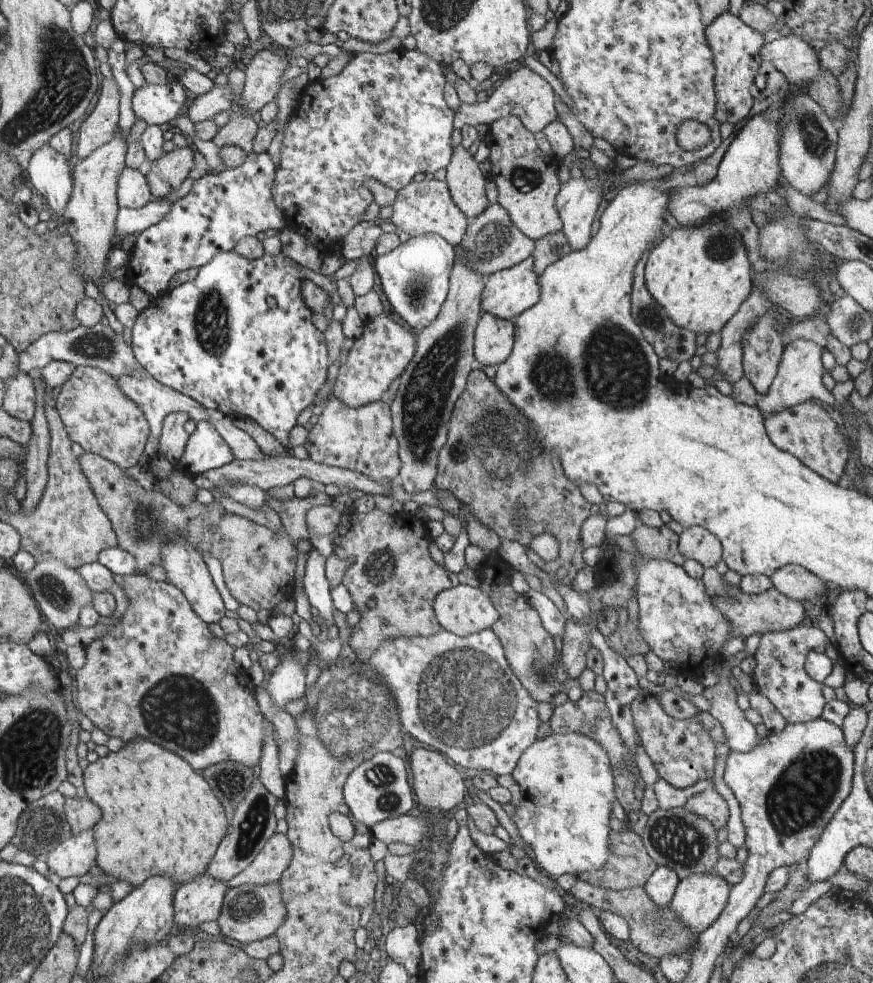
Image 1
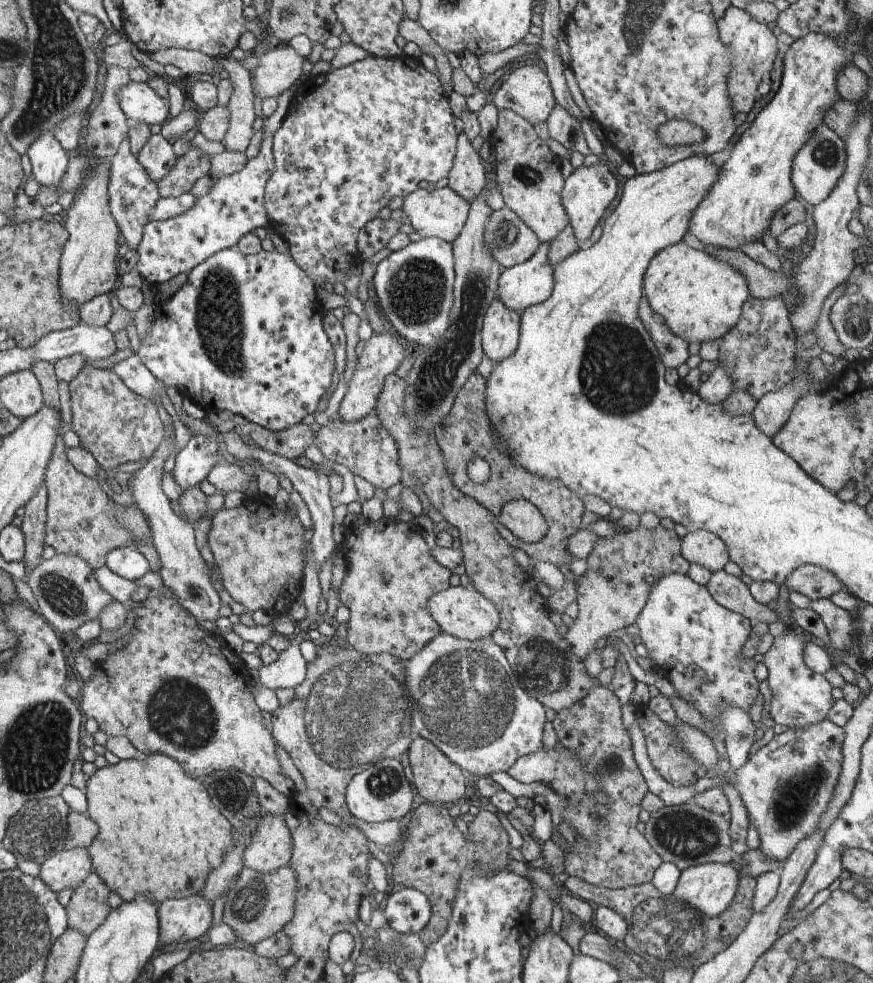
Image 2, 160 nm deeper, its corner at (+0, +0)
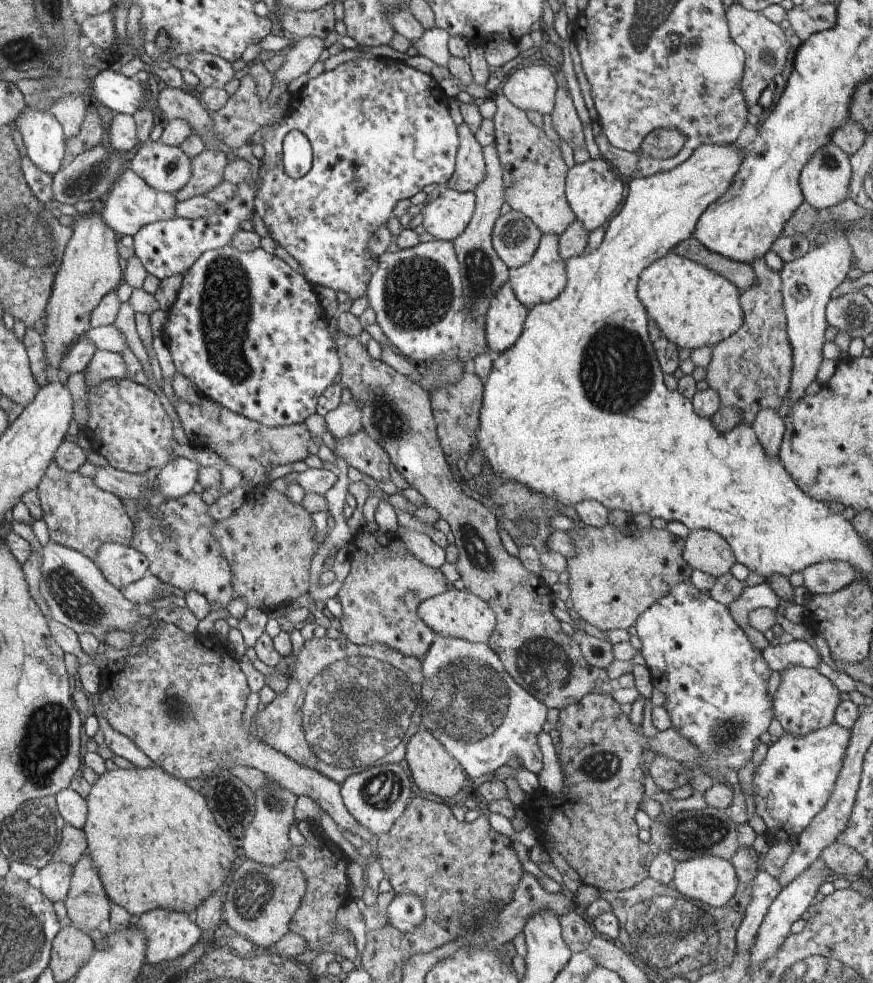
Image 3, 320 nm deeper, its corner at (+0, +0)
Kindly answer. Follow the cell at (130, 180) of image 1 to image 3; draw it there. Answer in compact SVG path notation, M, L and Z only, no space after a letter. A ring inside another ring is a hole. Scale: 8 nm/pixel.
M126 164L100 202L102 221L115 233L133 236L143 225L166 221L174 216L176 198L169 193L153 190Z

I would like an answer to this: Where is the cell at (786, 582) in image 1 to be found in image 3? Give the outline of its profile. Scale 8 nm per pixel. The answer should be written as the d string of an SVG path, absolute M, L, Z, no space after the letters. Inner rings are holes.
M821 561L802 570L802 579L809 594L831 594L856 578L856 570L847 562Z

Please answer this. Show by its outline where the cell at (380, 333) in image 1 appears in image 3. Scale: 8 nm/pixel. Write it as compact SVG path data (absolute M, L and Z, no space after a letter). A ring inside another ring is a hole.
M353 400L348 404L339 403L333 410L330 410L324 416L324 421L333 440L342 439L343 437L355 434L357 431L362 429L361 407Z

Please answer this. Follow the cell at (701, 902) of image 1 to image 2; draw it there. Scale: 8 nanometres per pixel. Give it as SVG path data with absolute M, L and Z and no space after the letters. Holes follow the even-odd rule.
M701 863L680 871L671 896L683 900L706 917L717 916L733 900L738 885L738 872L730 863Z

